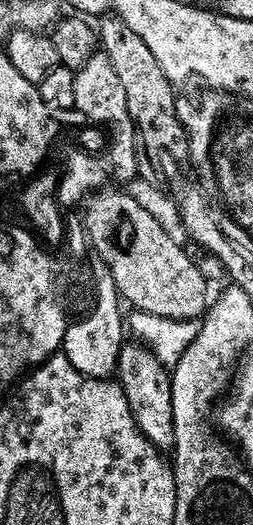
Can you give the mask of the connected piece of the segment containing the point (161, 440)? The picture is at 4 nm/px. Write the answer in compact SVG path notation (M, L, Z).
M127 342L119 351L117 383L129 402L129 410L133 414L139 432L145 434L145 438L149 438L149 442L160 452L170 453L175 443L173 442L173 398L168 369L143 344Z

